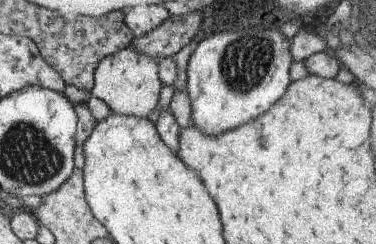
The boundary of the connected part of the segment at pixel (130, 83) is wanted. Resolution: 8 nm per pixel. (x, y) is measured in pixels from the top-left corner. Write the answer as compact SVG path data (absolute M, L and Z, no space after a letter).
M130 45L101 60L94 72L94 85L90 93L103 100L113 114L147 117L158 104L161 84L158 60L133 50Z

